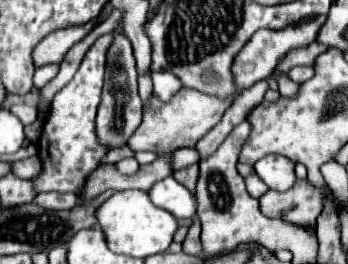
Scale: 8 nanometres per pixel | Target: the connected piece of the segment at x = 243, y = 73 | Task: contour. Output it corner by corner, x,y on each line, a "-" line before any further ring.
311,18
309,22
289,25
285,30
257,30
257,34
253,34
253,38
241,48
241,52
233,60
233,82
237,82
237,86
241,86
241,88
249,88
259,80
269,78
273,74
277,62
291,48
303,48
303,46
315,42
315,36
323,24
325,24
325,18

